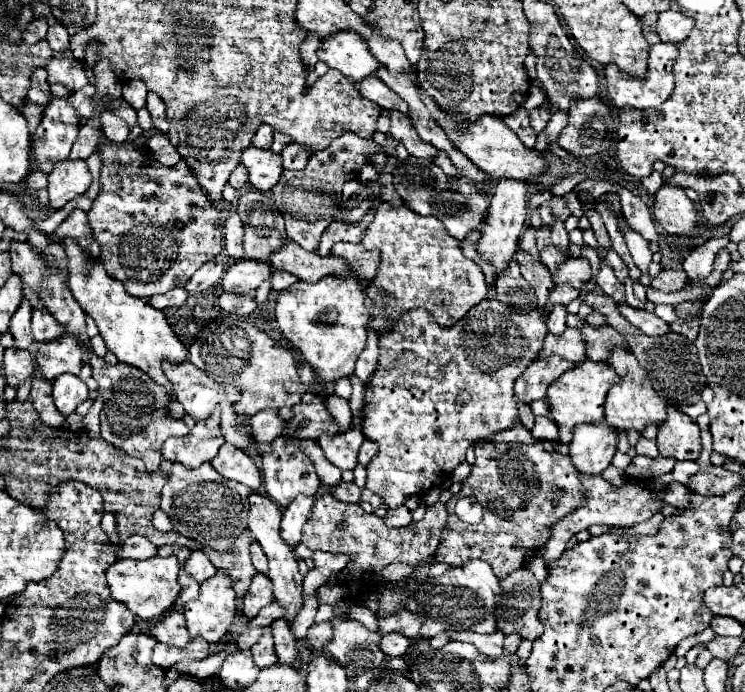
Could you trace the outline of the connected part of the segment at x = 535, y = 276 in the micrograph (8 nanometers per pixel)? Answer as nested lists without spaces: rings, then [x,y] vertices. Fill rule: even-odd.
[[[518,252],[516,254],[516,262],[520,264],[520,270],[522,270],[522,276],[530,282],[530,286],[536,290],[536,296],[538,296],[538,306],[546,304],[548,302],[548,296],[554,288],[554,282],[552,278],[548,276],[550,272],[546,272],[544,264],[534,260],[530,254],[526,252]]]

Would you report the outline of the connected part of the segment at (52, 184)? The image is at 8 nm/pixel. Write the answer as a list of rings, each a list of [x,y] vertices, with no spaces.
[[[62,160],[48,176],[50,206],[62,208],[66,202],[84,194],[92,184],[92,174],[84,160]]]

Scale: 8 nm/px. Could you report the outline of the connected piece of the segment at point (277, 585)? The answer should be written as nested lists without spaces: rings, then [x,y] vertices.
[[[254,492],[248,496],[248,502],[250,502],[250,510],[252,510],[252,516],[248,518],[248,528],[252,532],[252,536],[260,542],[266,558],[268,558],[268,578],[272,580],[274,584],[274,598],[276,602],[280,602],[284,608],[286,608],[286,614],[284,618],[288,622],[294,620],[294,616],[298,614],[300,606],[302,606],[302,574],[298,572],[298,560],[294,556],[294,550],[288,548],[288,544],[284,544],[282,536],[280,536],[280,520],[282,520],[282,510],[278,504],[274,504],[268,496],[260,494],[260,492]]]

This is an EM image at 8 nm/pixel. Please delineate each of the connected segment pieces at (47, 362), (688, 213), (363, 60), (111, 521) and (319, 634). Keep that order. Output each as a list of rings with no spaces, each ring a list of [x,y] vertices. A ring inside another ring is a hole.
[[[66,332],[60,338],[42,344],[36,352],[36,362],[40,364],[44,378],[54,380],[64,372],[78,374],[82,368],[84,352],[86,346],[80,342],[80,338]]]
[[[662,184],[662,188],[656,192],[652,216],[668,234],[694,236],[698,230],[698,212],[694,202],[678,186]]]
[[[352,30],[324,38],[318,48],[318,58],[330,68],[340,70],[352,84],[360,84],[364,76],[370,76],[380,68],[380,62],[372,56],[368,42]]]
[[[104,513],[101,527],[108,535],[111,542],[121,542],[116,531],[116,515],[113,513]]]
[[[326,620],[322,624],[312,624],[310,630],[308,630],[308,636],[306,636],[306,644],[310,648],[324,648],[328,644],[328,640],[332,638],[332,620]]]

